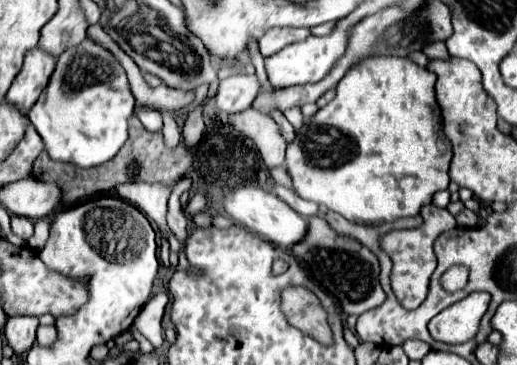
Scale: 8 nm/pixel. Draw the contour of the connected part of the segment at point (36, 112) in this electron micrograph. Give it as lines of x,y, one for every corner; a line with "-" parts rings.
85,39
79,47
67,49
57,59
57,67
51,75
49,85
41,93
39,101
29,111
29,121
35,125
37,133
45,143
45,151
53,161
71,163
77,167
97,167
111,161
127,141
127,121
135,113
135,97
127,85
125,71
117,59
101,45

